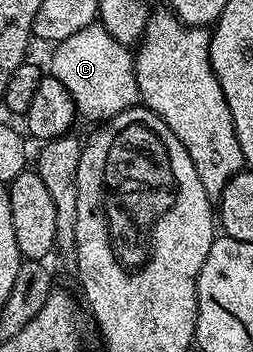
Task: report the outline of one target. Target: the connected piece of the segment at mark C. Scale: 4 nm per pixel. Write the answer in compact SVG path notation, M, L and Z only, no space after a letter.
M92 24L75 32L69 39L56 43L54 50L57 51L53 54L52 77L57 78L59 84L63 84L63 88L67 88L67 92L71 92L73 102L77 105L78 115L82 119L97 122L93 124L104 124L110 118L119 116L124 110L134 109L141 102L139 84L135 80L135 68L133 67L134 55L131 53L130 47L111 36L102 25Z

